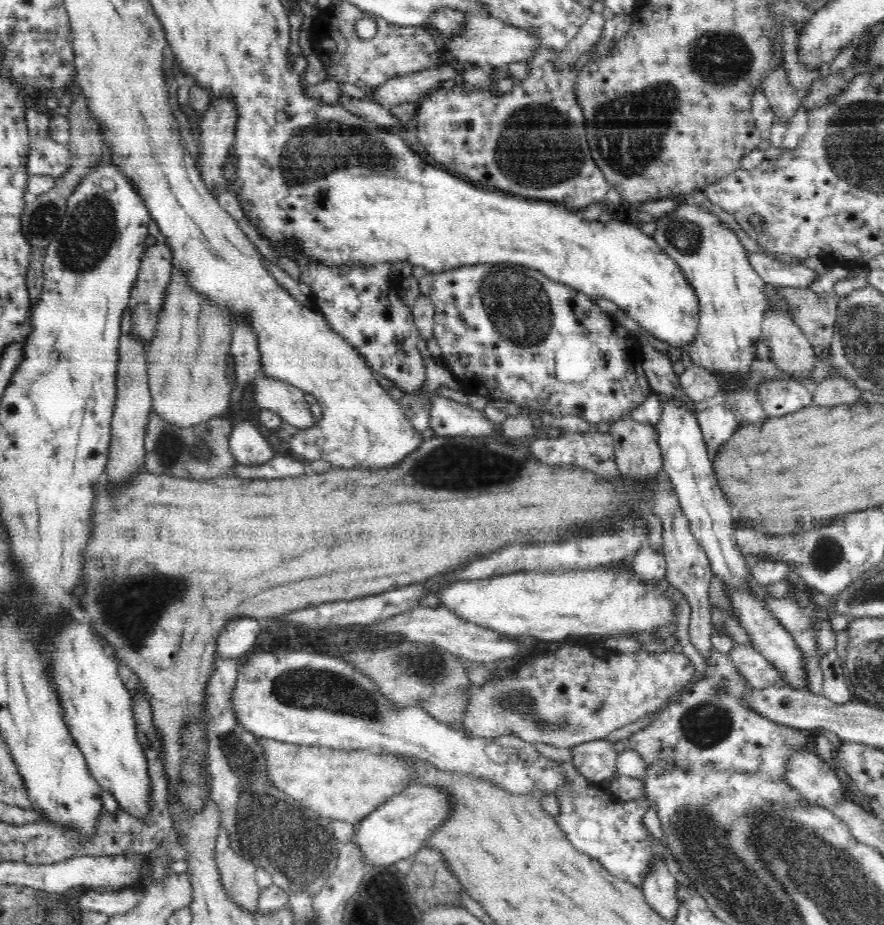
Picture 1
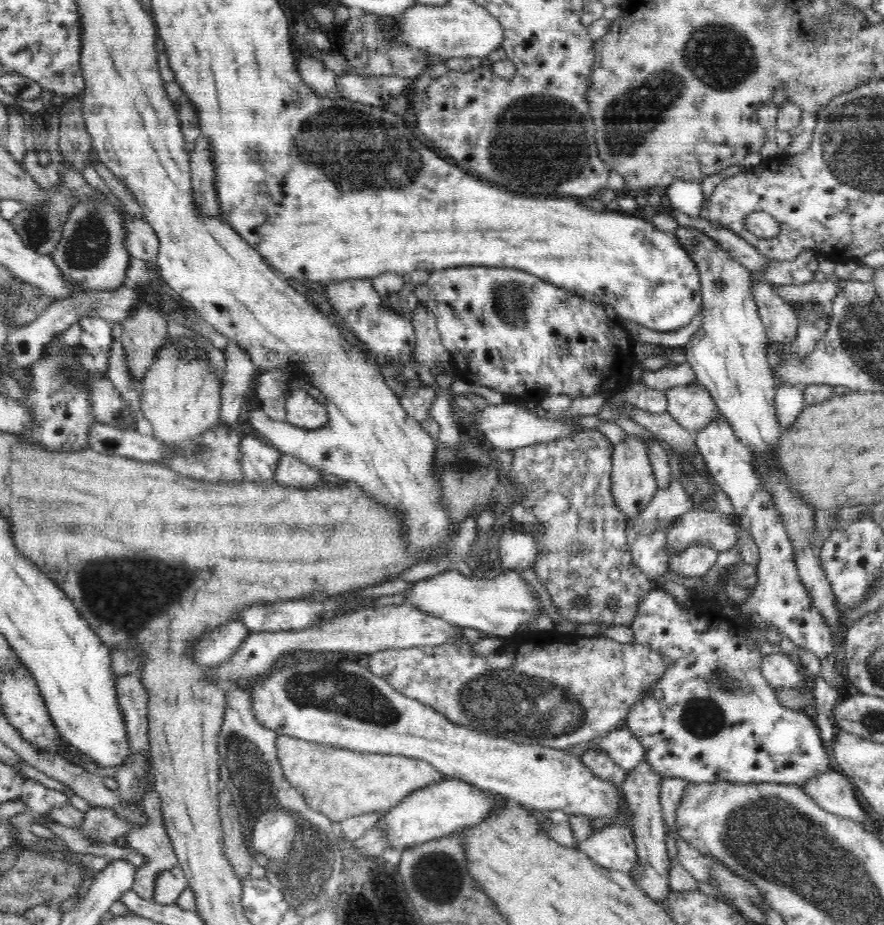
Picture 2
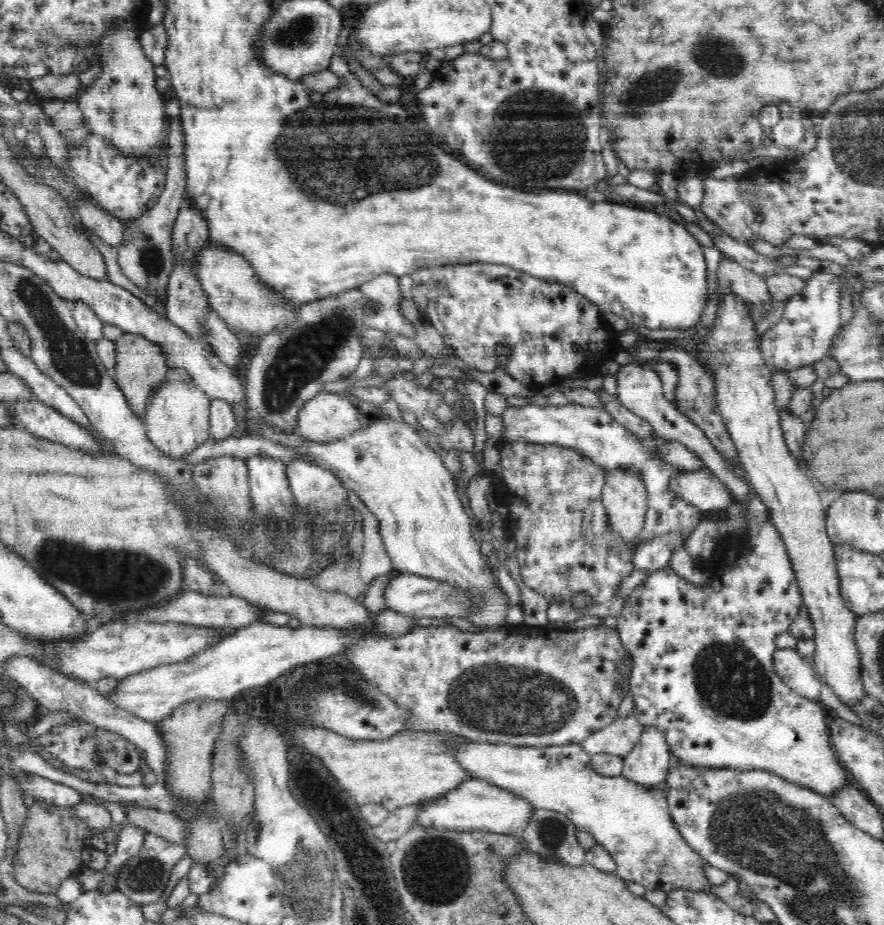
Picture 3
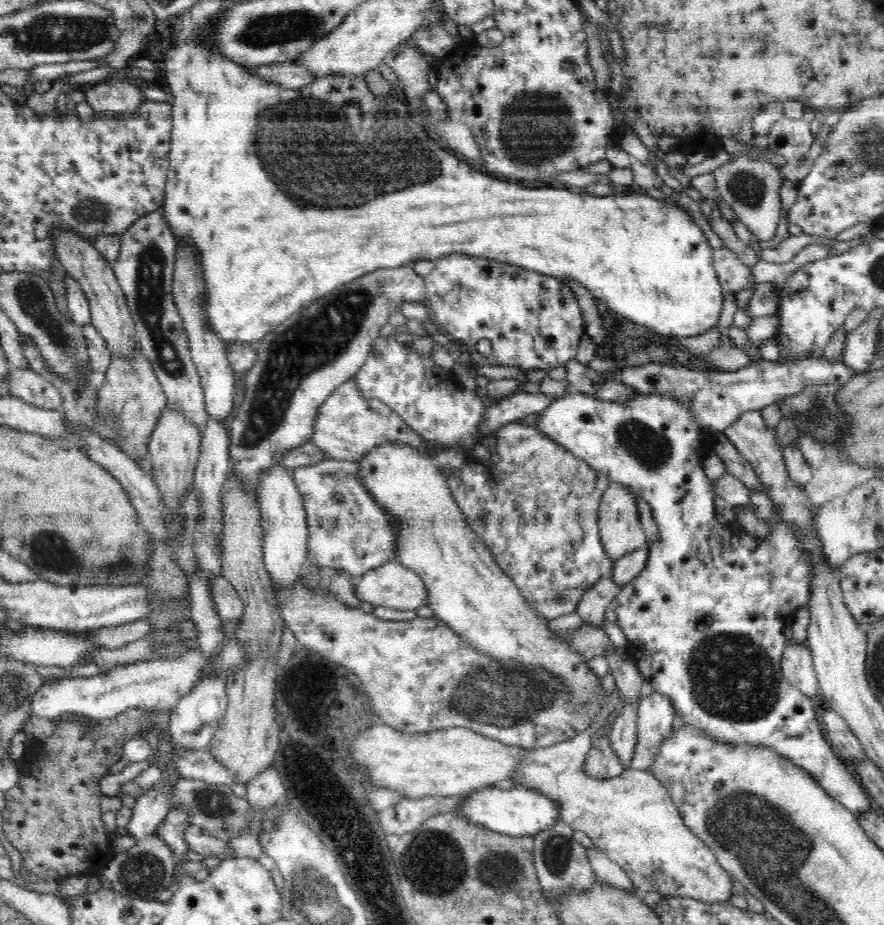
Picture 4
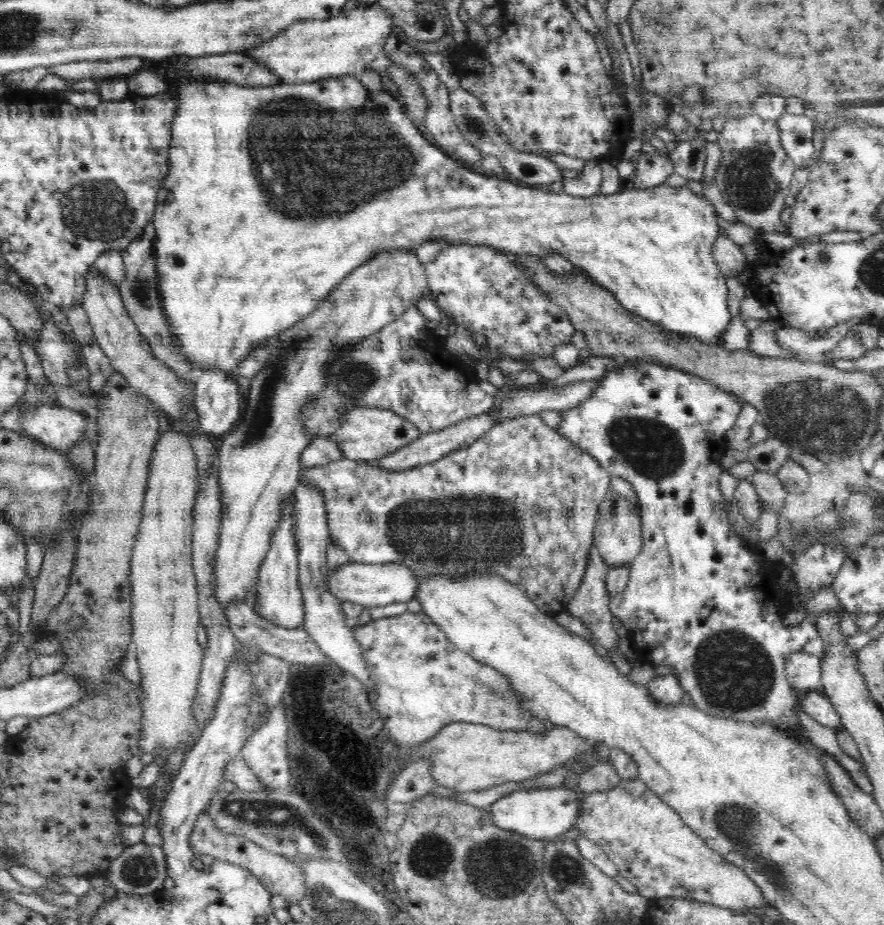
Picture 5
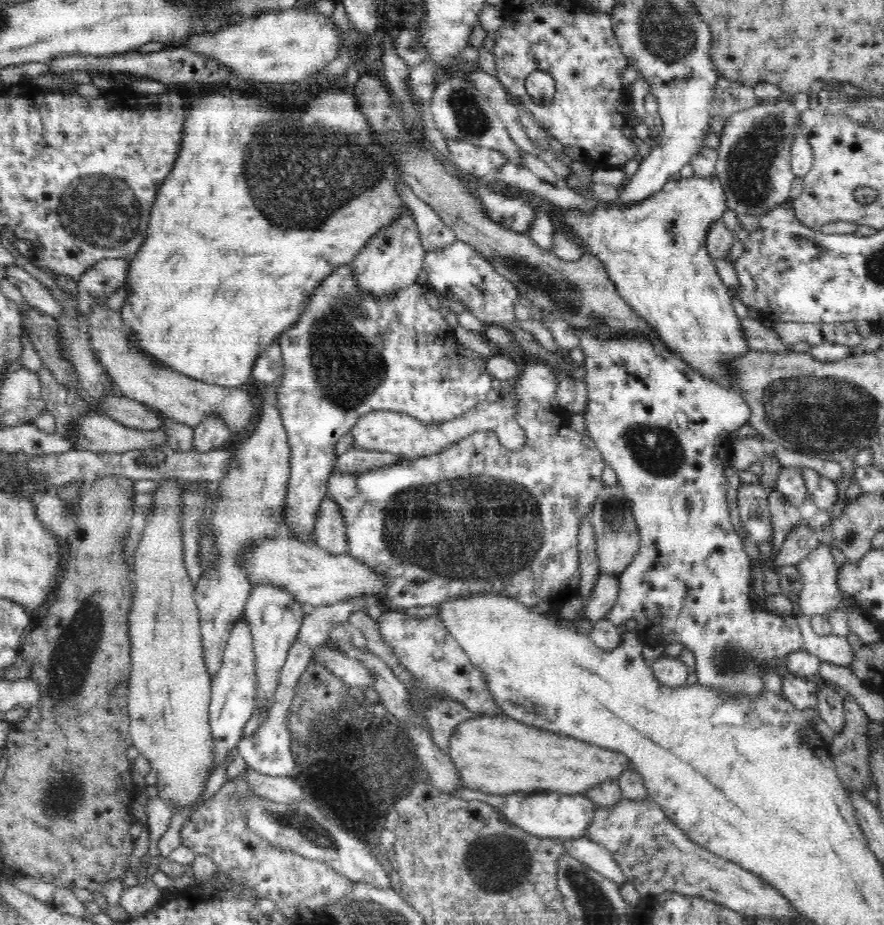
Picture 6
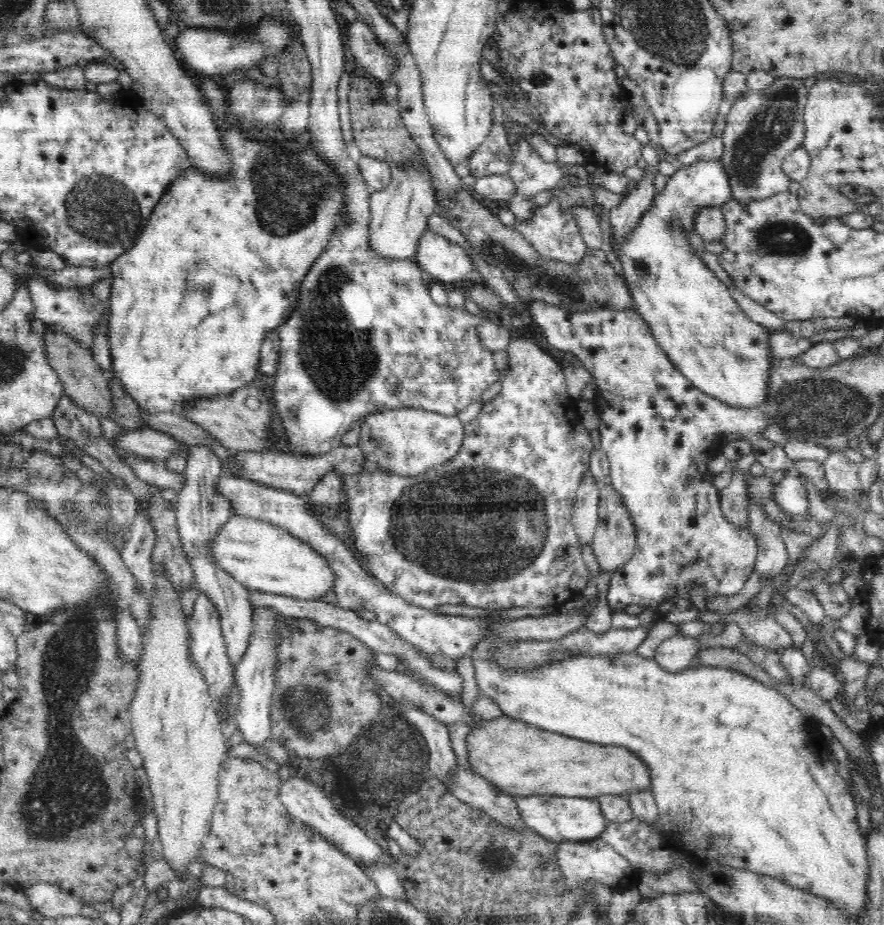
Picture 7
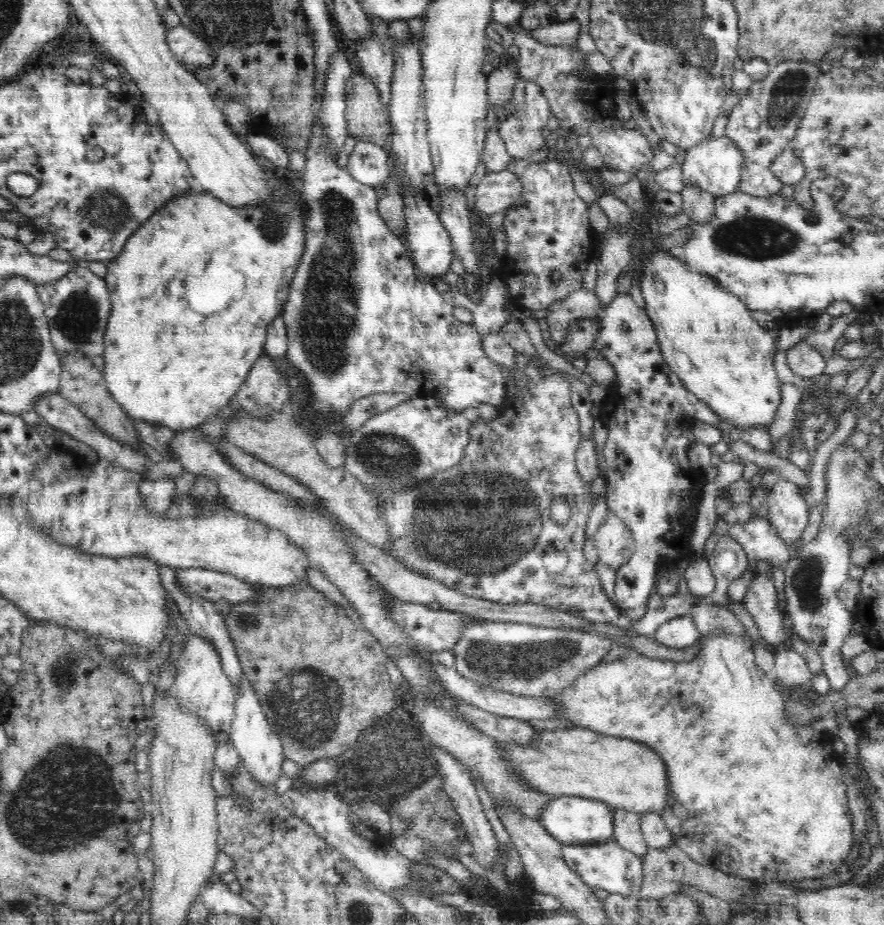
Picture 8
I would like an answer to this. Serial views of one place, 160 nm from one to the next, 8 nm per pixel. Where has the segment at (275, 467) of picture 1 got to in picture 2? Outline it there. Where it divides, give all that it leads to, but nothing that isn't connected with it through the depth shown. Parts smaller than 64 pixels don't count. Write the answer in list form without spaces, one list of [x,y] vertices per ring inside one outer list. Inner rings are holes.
[[[282,455],[276,466],[274,480],[277,484],[288,487],[312,488],[320,486],[327,478],[320,475],[320,471],[308,466],[299,458],[292,455]]]

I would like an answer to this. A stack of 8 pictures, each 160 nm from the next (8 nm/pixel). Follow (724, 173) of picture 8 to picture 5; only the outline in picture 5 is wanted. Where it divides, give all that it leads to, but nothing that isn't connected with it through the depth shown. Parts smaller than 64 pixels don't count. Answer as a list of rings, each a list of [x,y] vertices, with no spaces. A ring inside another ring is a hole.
[[[344,75],[343,77],[330,77],[327,79],[318,79],[314,82],[300,83],[300,84],[288,84],[280,83],[272,86],[238,86],[237,84],[230,85],[228,82],[223,80],[193,80],[190,76],[183,76],[184,80],[181,80],[181,85],[178,89],[178,101],[176,108],[176,116],[174,116],[174,122],[171,129],[171,146],[169,151],[169,174],[163,180],[161,188],[157,197],[156,210],[152,219],[152,224],[155,226],[155,243],[154,243],[154,254],[156,257],[156,275],[157,289],[160,293],[160,304],[164,311],[167,323],[175,336],[175,345],[177,345],[177,352],[182,356],[185,356],[189,360],[196,371],[198,370],[214,370],[217,368],[222,372],[234,375],[237,377],[237,369],[240,366],[240,362],[252,352],[252,349],[256,349],[264,345],[267,339],[275,337],[276,334],[280,334],[282,330],[286,330],[291,326],[294,326],[296,322],[300,322],[303,318],[306,318],[308,314],[312,314],[320,302],[322,302],[336,287],[339,286],[340,282],[343,281],[344,277],[348,277],[348,274],[352,270],[356,270],[358,266],[364,266],[364,262],[368,262],[370,258],[376,258],[375,256],[383,250],[400,250],[400,249],[414,249],[420,246],[424,241],[431,241],[436,239],[442,239],[448,244],[458,243],[476,243],[476,245],[482,245],[486,247],[492,247],[496,252],[500,252],[504,255],[513,256],[516,259],[516,255],[534,255],[541,260],[545,260],[546,255],[550,253],[560,253],[564,255],[570,263],[575,267],[578,272],[584,273],[587,277],[590,277],[592,281],[596,281],[598,285],[608,289],[616,300],[620,302],[625,309],[630,310],[638,317],[645,318],[650,322],[656,323],[657,325],[663,326],[666,330],[670,330],[673,333],[680,333],[682,336],[688,336],[706,343],[709,345],[722,345],[722,336],[724,336],[724,330],[728,328],[728,324],[732,320],[730,312],[728,311],[728,289],[726,288],[726,277],[718,269],[712,252],[712,247],[718,234],[720,234],[720,228],[718,227],[718,215],[714,206],[708,201],[705,196],[698,196],[694,194],[692,190],[689,190],[687,186],[683,188],[671,188],[670,186],[660,185],[650,189],[632,189],[619,191],[617,194],[610,195],[595,195],[589,198],[572,197],[564,193],[563,191],[559,194],[549,191],[545,187],[532,187],[530,185],[519,184],[514,181],[499,180],[497,177],[489,177],[486,175],[479,174],[478,170],[470,168],[450,159],[440,148],[433,144],[429,137],[425,134],[422,126],[418,125],[407,113],[405,107],[400,104],[400,101],[394,99],[389,93],[385,91],[373,91],[374,102],[370,100],[368,96],[368,89],[359,81],[357,76]]]

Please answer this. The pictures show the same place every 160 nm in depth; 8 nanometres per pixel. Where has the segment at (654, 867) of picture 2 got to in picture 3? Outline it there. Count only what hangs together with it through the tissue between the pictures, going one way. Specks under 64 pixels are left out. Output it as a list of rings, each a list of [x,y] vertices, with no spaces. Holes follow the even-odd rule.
[[[644,727],[638,744],[623,758],[622,776],[646,787],[665,782],[670,768],[669,745],[664,731],[658,727]]]

